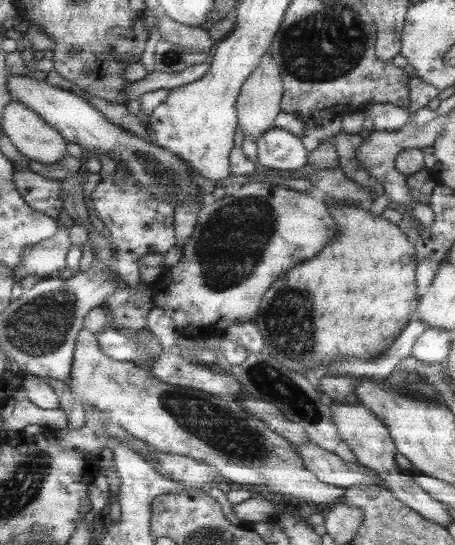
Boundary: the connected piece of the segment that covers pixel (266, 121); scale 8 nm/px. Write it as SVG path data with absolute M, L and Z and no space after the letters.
M269 50L260 59L259 65L244 81L236 102L237 125L246 139L258 141L264 133L275 128L275 119L282 112L283 82L280 67L270 56Z

